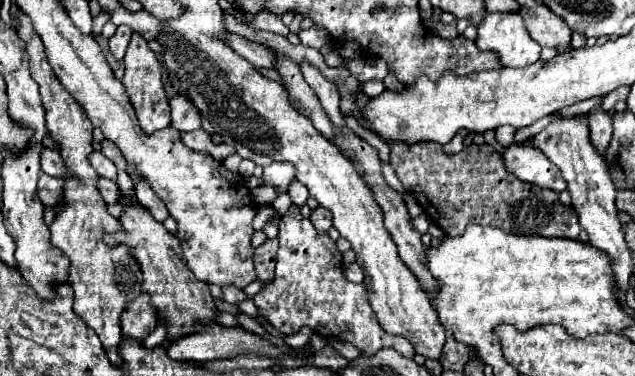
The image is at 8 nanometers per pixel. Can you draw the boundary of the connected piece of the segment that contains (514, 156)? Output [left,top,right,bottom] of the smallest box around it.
[502,144,566,192]

